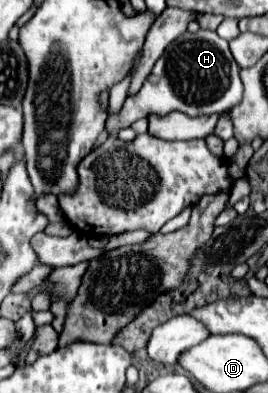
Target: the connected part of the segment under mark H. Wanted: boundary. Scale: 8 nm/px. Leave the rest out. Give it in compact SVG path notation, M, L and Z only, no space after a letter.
M200 29L196 33L186 31L184 35L180 35L180 39L172 41L164 49L152 73L146 77L142 89L136 95L126 98L120 113L108 115L105 130L111 135L117 135L121 129L142 117L148 117L150 113L166 115L170 111L182 111L190 117L224 113L236 107L242 101L242 95L244 87L240 81L240 67L228 49L228 41L206 29Z

